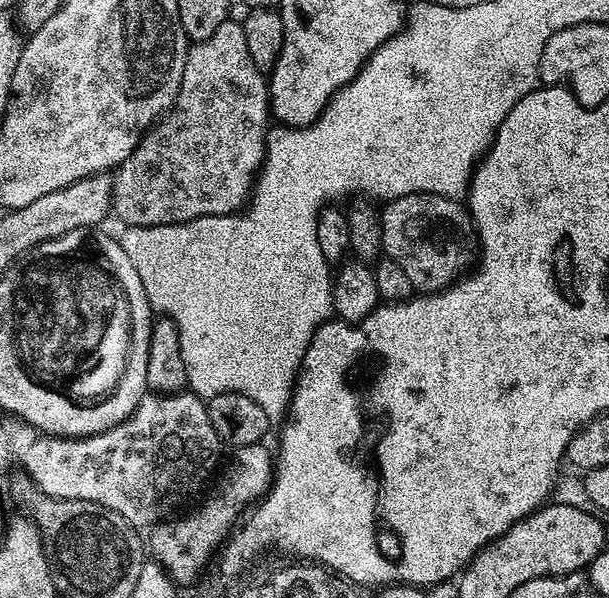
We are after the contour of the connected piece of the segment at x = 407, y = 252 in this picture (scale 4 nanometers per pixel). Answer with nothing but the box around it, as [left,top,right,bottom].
[382,194,476,293]

